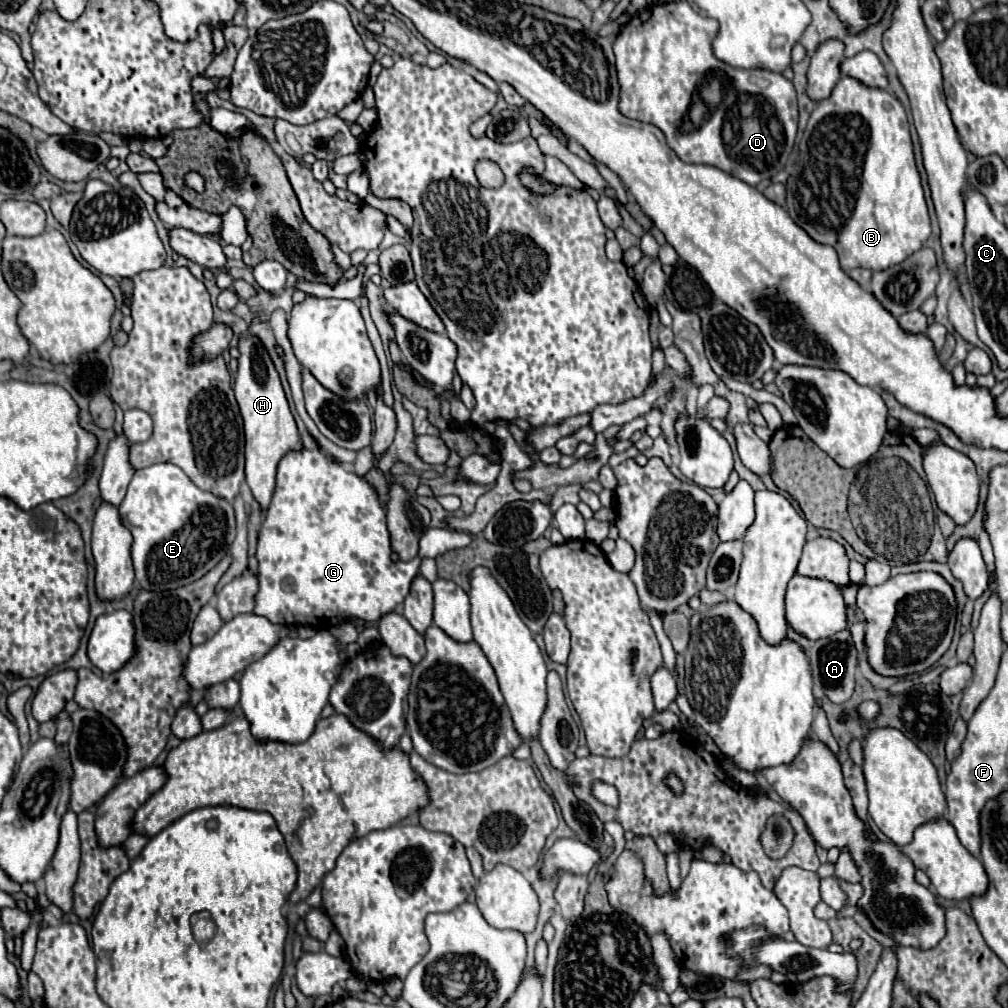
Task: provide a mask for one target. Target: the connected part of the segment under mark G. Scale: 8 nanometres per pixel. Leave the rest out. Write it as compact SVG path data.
M301 448L301 450L291 450L287 452L279 466L277 466L277 488L273 492L271 504L265 510L265 520L259 528L259 538L257 538L257 580L259 580L259 590L255 594L255 614L261 614L265 618L269 618L275 624L285 624L285 626L313 626L313 628L331 628L337 626L341 622L347 620L365 620L365 622L375 622L379 620L383 614L389 614L397 608L401 608L405 596L409 594L409 584L413 582L413 578L419 572L419 564L421 558L413 558L409 562L391 560L391 538L389 538L389 530L385 524L385 508L377 496L377 490L361 476L347 472L341 464L337 464L331 456L327 456L321 448L317 450L309 450L309 448Z

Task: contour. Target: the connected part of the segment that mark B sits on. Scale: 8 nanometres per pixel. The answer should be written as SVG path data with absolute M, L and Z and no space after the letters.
M831 38L821 42L811 56L807 94L809 98L821 102L807 122L803 140L799 144L799 162L787 180L787 212L811 238L837 250L843 270L859 266L869 270L885 270L923 248L931 236L929 212L921 188L921 176L915 166L905 108L887 90L869 88L851 76L841 76L839 66L845 58L843 50L845 44L837 38Z

